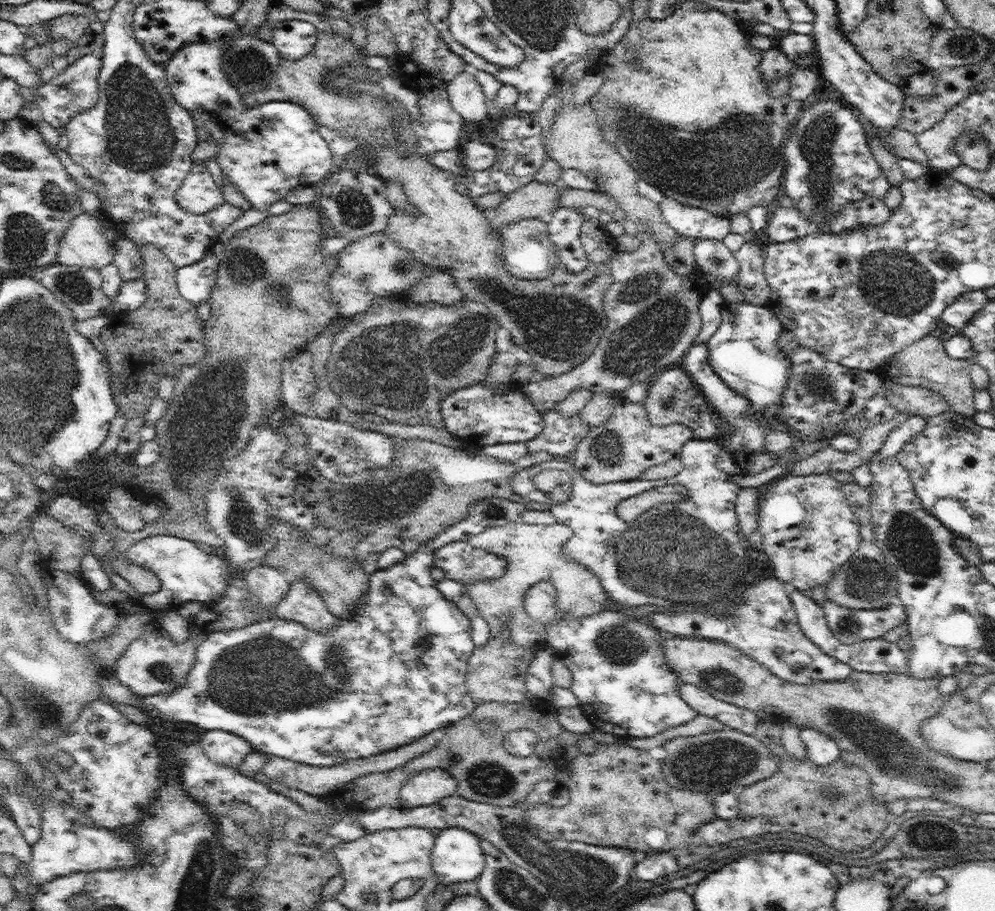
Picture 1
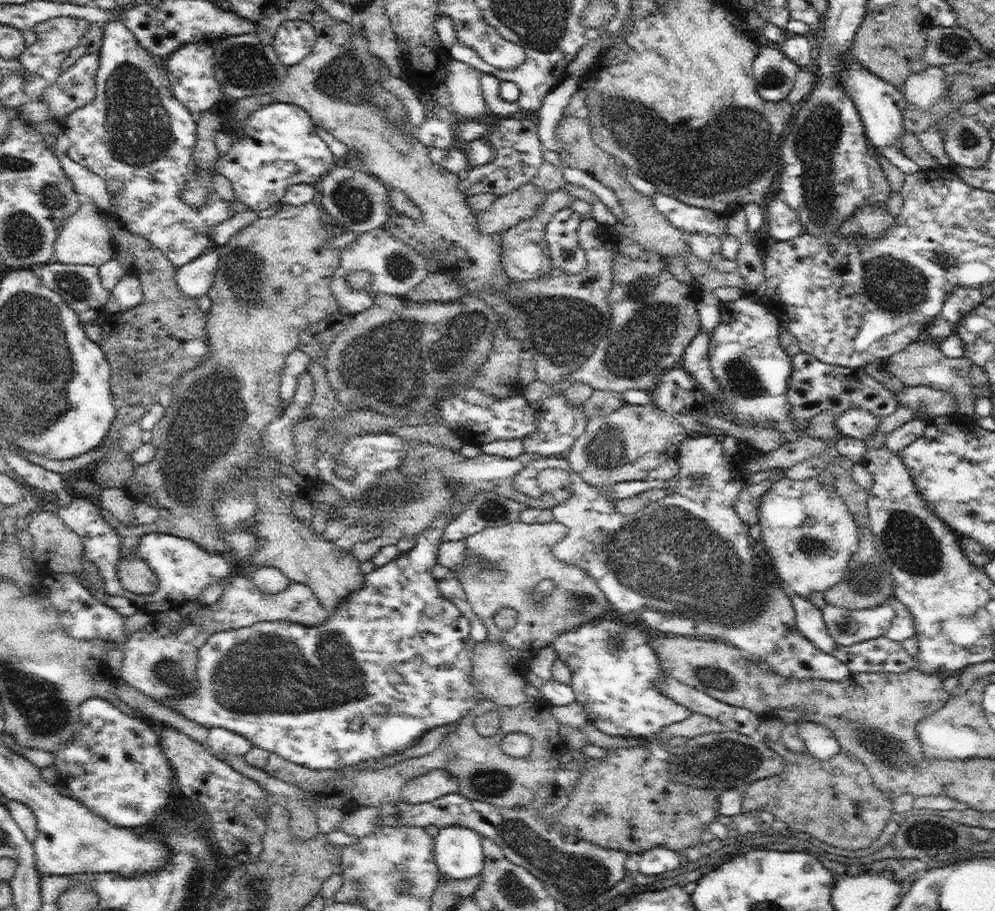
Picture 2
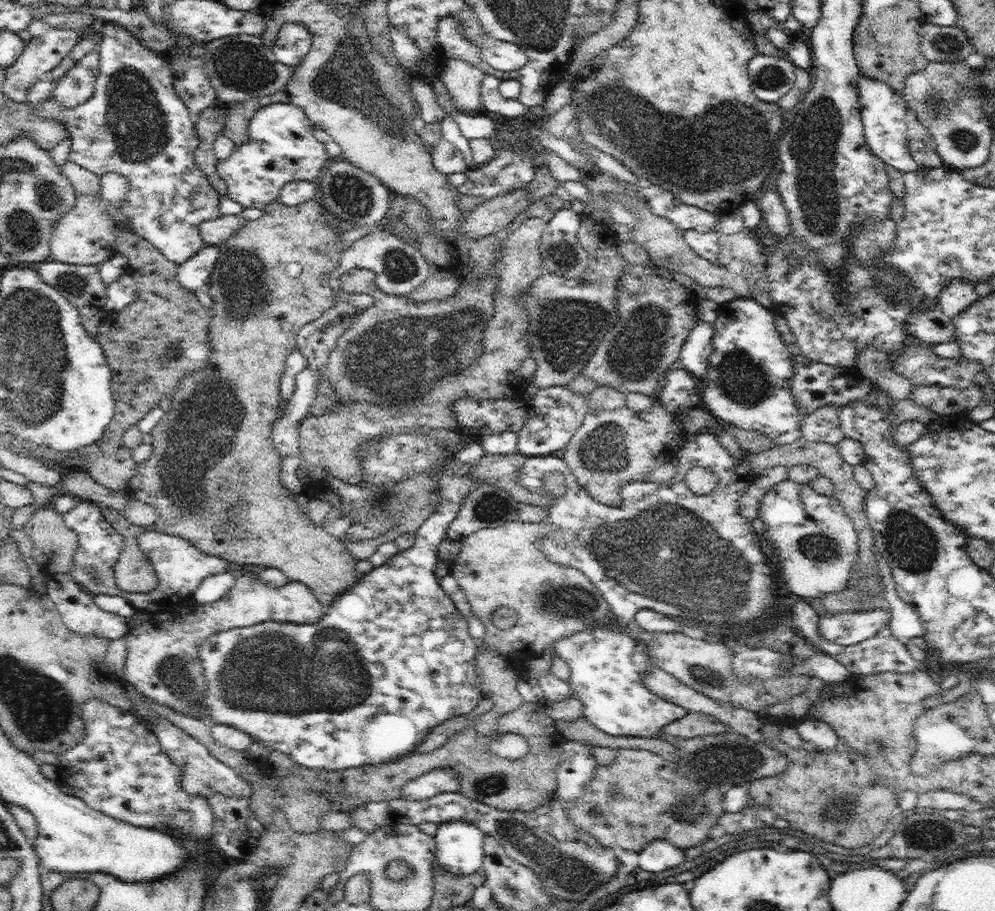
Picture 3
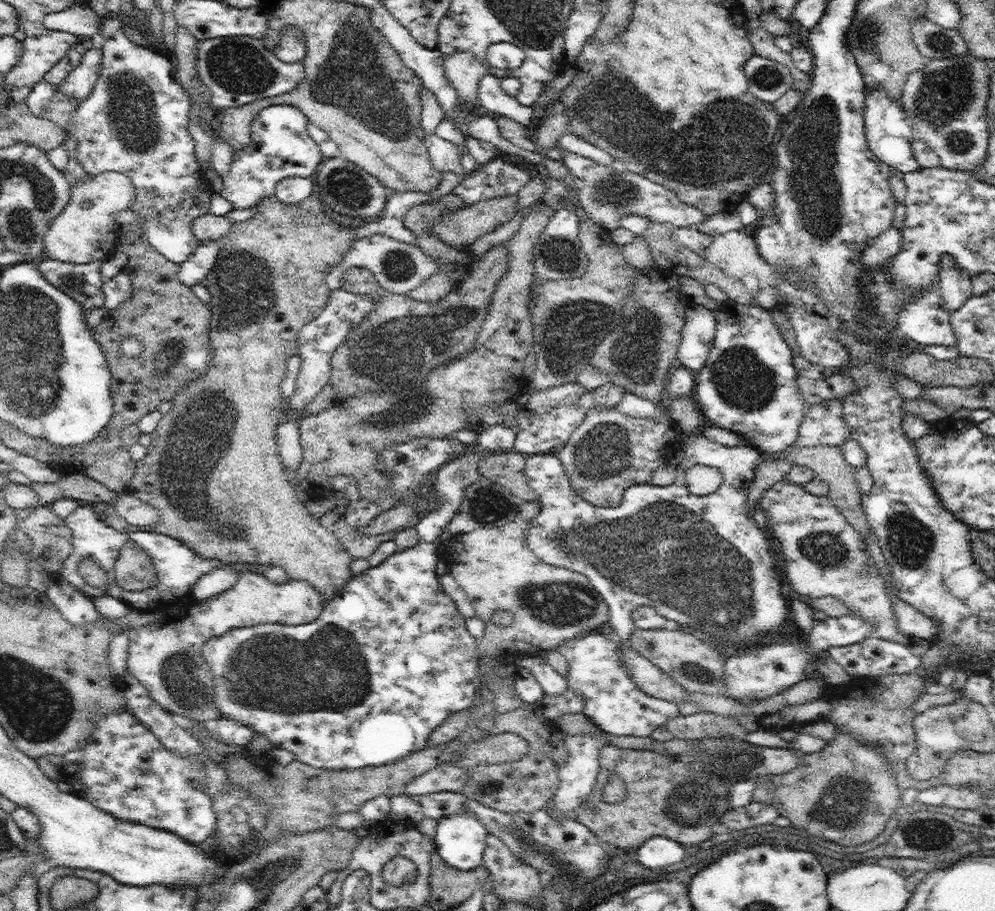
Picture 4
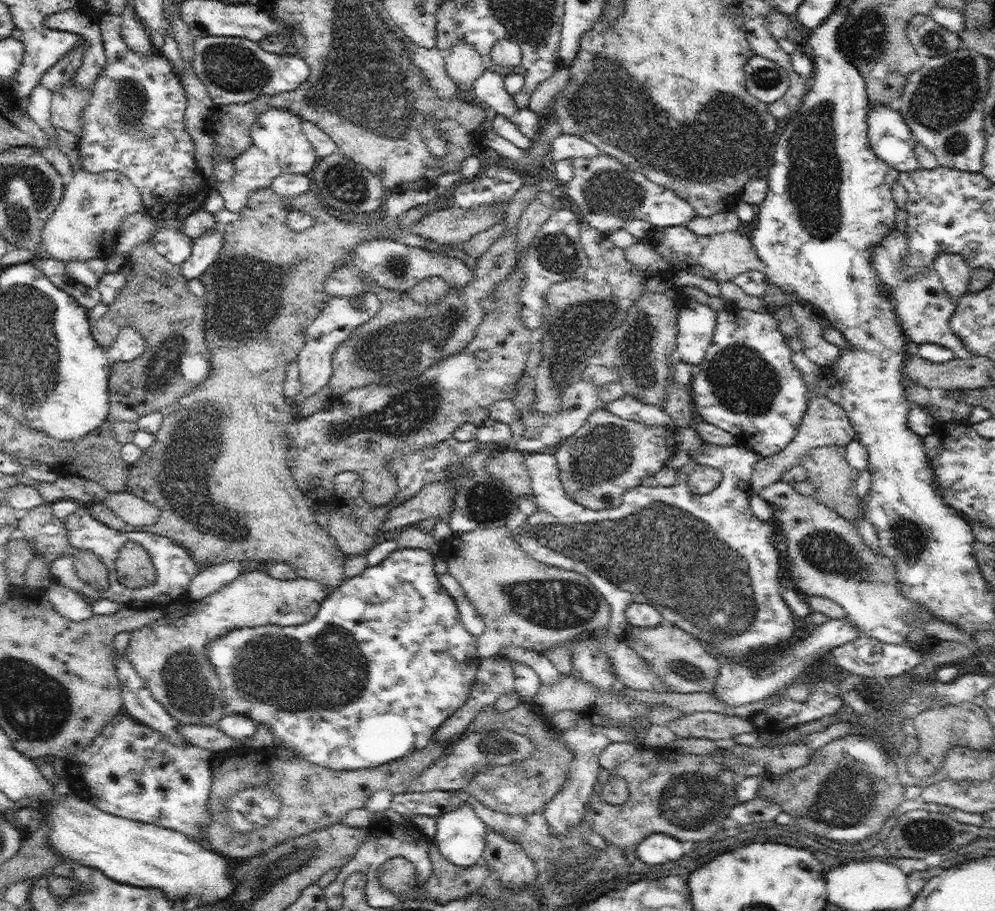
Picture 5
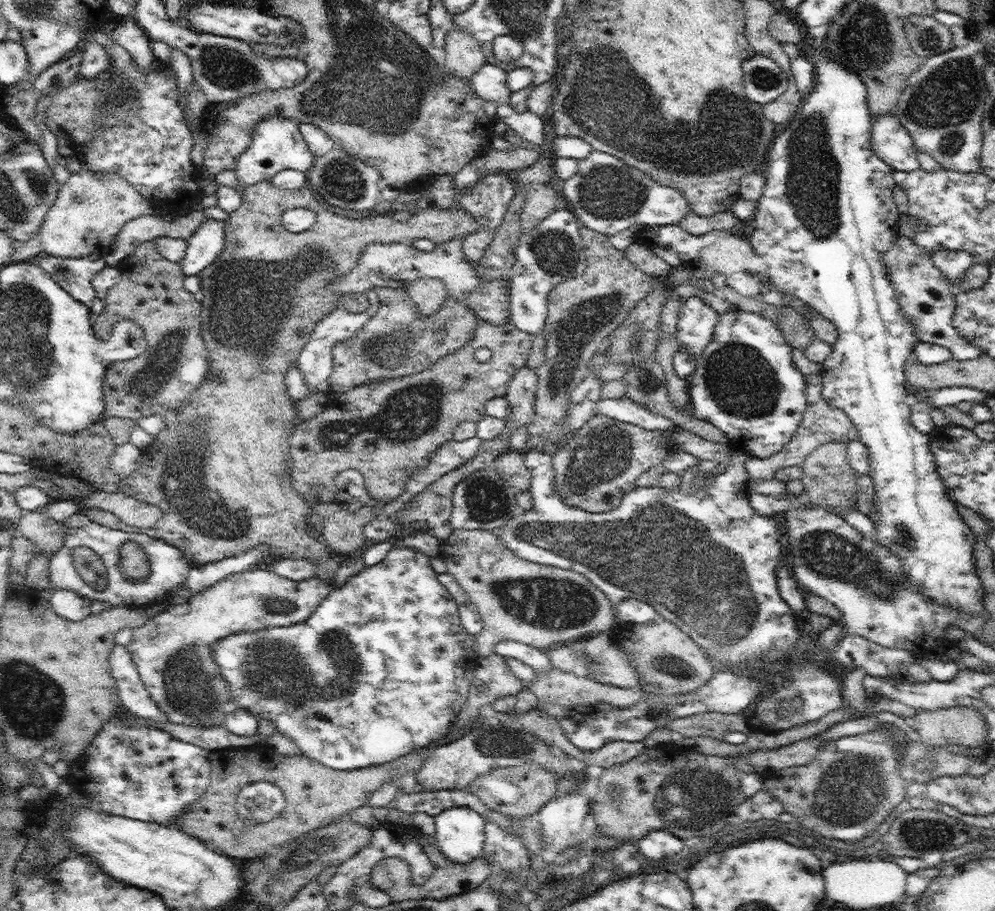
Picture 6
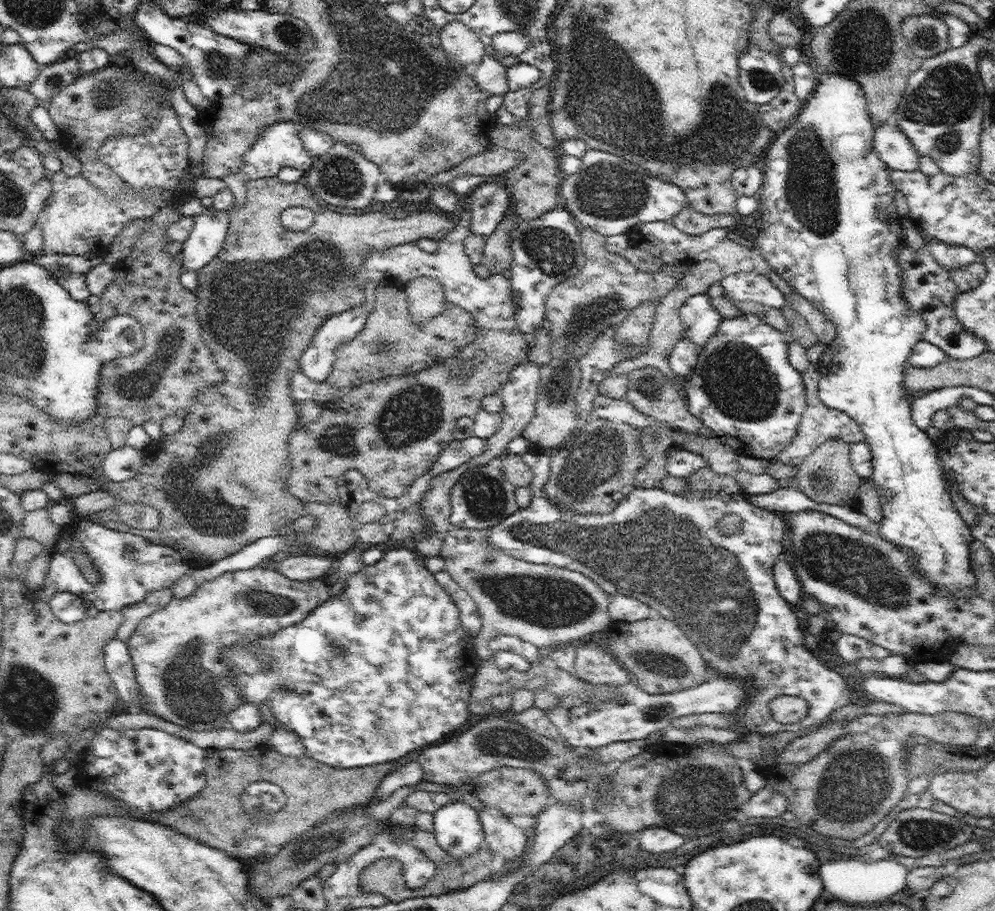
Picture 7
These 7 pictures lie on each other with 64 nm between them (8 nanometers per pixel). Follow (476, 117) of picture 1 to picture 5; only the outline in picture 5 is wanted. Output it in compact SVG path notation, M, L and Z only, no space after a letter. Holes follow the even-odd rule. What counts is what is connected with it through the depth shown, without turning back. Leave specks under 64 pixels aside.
M459 42L445 54L445 70L456 82L458 90L472 96L474 81L485 71L482 55L472 44Z

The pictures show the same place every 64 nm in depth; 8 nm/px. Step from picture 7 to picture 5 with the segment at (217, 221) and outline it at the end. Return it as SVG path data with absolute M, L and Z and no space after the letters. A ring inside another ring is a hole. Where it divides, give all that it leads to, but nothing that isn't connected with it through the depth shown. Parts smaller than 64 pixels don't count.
M206 231L193 239L191 256L181 265L182 275L187 279L199 279L217 260L223 248L223 231Z

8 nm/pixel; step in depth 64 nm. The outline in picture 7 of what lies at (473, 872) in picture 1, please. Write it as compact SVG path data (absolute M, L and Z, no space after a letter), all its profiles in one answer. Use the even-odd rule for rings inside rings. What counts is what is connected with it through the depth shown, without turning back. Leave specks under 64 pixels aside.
M454 801L433 814L435 837L451 856L466 859L485 842L485 832L476 809L464 801Z

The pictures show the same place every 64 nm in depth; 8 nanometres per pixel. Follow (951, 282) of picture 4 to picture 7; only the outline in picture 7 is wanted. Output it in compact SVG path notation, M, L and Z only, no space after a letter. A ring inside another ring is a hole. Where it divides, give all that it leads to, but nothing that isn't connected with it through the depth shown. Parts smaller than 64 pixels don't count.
M933 238L926 240L925 244L930 254L936 258L939 266L945 268L948 272L979 260L974 250L960 245L945 244L945 242L933 240Z

